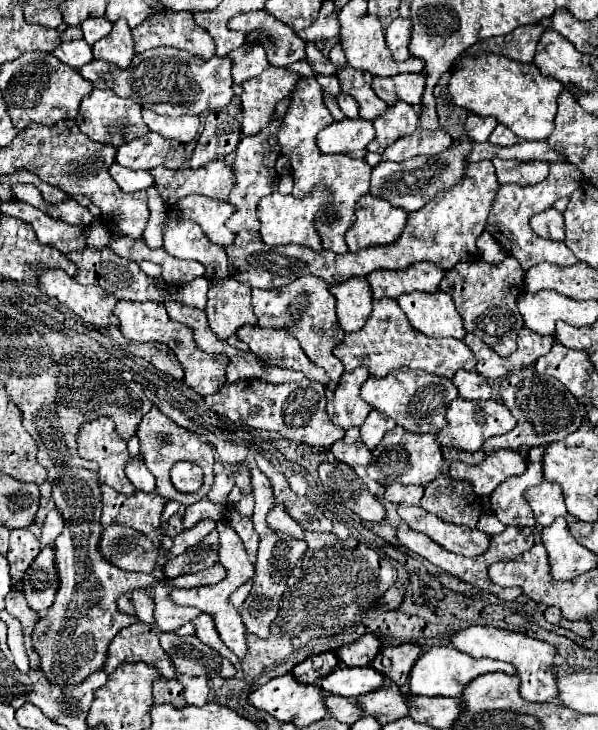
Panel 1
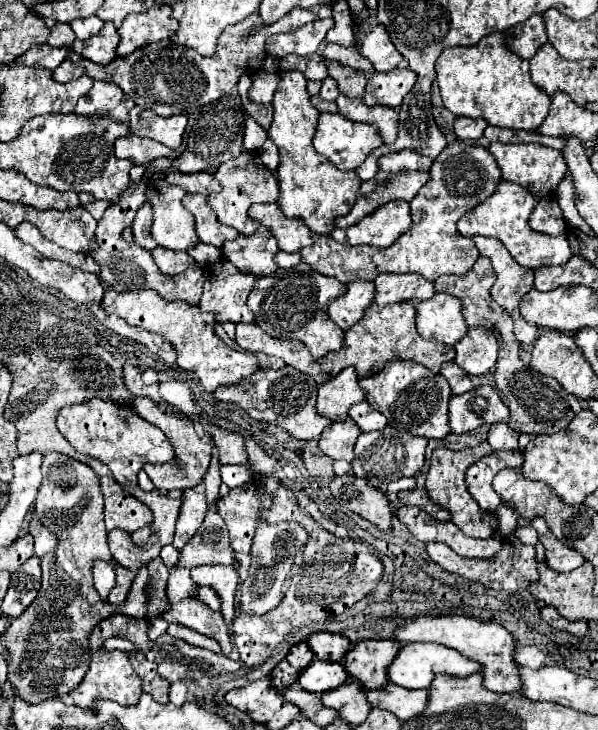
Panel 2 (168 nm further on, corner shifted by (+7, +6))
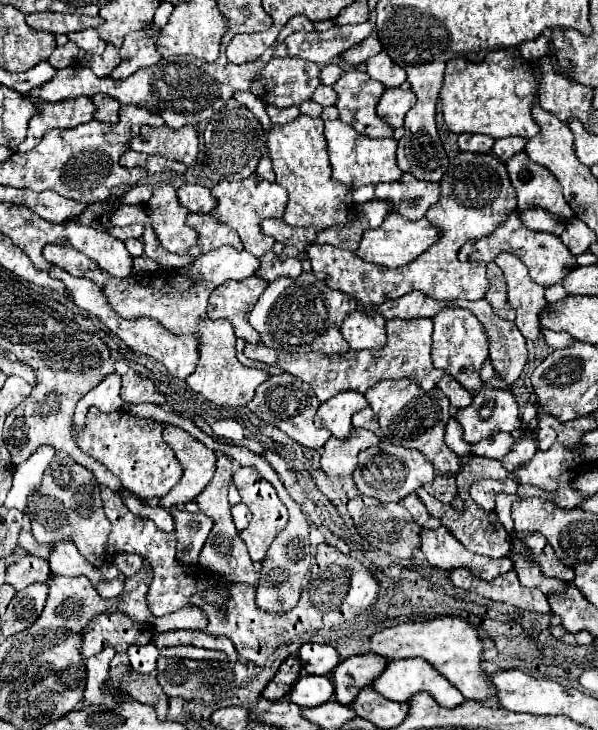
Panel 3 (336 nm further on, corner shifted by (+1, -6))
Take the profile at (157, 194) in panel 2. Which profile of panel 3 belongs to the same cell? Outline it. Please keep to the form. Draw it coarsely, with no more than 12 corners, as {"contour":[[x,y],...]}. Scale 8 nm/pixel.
{"contour":[[171,184],[159,186],[145,214],[173,254],[197,244]]}

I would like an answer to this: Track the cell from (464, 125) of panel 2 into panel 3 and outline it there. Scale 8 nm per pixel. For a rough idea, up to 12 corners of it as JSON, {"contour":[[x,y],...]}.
{"contour":[[461,134],[459,150],[487,154],[493,138],[485,134]]}

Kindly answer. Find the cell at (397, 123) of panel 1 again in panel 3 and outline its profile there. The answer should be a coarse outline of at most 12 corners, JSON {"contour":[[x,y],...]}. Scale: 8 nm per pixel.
{"contour":[[345,72],[335,84],[339,120],[371,138],[389,138],[375,112],[385,86]]}

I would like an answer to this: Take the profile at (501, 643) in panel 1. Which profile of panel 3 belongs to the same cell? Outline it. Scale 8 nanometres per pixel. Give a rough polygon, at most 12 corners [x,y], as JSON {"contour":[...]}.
{"contour":[[461,618],[371,636],[387,660],[423,658],[467,700],[489,700],[483,642]]}

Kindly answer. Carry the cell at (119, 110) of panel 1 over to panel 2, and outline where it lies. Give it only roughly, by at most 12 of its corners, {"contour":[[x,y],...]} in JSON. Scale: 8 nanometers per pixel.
{"contour":[[95,80],[75,114],[105,116],[129,126],[133,100],[115,84]]}

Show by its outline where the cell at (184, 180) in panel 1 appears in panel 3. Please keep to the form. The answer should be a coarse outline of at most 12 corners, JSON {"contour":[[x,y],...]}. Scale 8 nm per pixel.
{"contour":[[183,184],[177,198],[183,208],[209,214],[215,208],[211,190]]}

